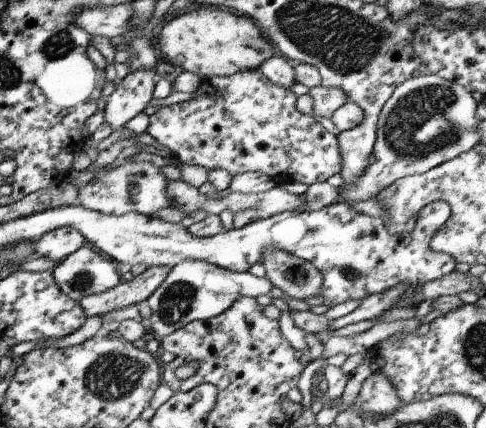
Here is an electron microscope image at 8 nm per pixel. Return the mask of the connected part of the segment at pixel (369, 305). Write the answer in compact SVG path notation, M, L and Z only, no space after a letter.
M399 282L381 292L381 294L370 294L361 300L361 303L348 314L333 319L327 323L327 329L336 330L349 324L354 324L361 320L373 319L379 317L384 311L397 301L397 298L409 288L407 282Z

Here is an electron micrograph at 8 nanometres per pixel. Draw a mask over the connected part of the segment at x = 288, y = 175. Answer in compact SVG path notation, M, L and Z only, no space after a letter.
M258 68L253 71L241 71L240 73L235 73L228 77L212 76L206 78L199 76L198 79L199 84L196 90L191 93L192 98L190 100L160 107L151 115L147 115L148 124L144 130L153 140L155 140L155 142L157 142L157 144L161 144L163 148L167 148L172 158L181 165L199 165L211 170L223 169L231 176L240 175L247 171L260 172L261 175L272 178L275 184L294 182L304 184L305 186L309 186L311 183L323 182L332 174L340 172L340 152L336 135L323 129L313 116L299 113L294 105L296 96L291 93L289 89L284 89L283 87L277 86L275 83L269 82Z

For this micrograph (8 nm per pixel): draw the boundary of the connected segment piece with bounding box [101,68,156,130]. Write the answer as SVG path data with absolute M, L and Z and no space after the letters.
M155 68L135 69L114 86L114 90L106 98L103 120L112 130L123 127L127 120L139 114L152 98L155 84Z

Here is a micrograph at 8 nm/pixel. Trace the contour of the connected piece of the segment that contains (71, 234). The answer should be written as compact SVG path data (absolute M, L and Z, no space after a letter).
M59 227L38 237L34 242L33 258L45 256L51 260L62 260L85 244L83 235L73 227Z

